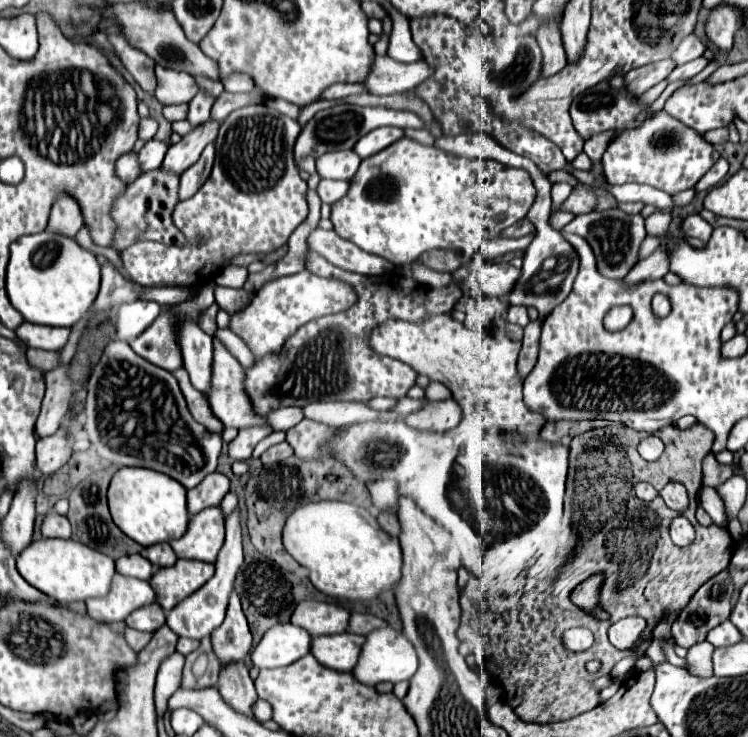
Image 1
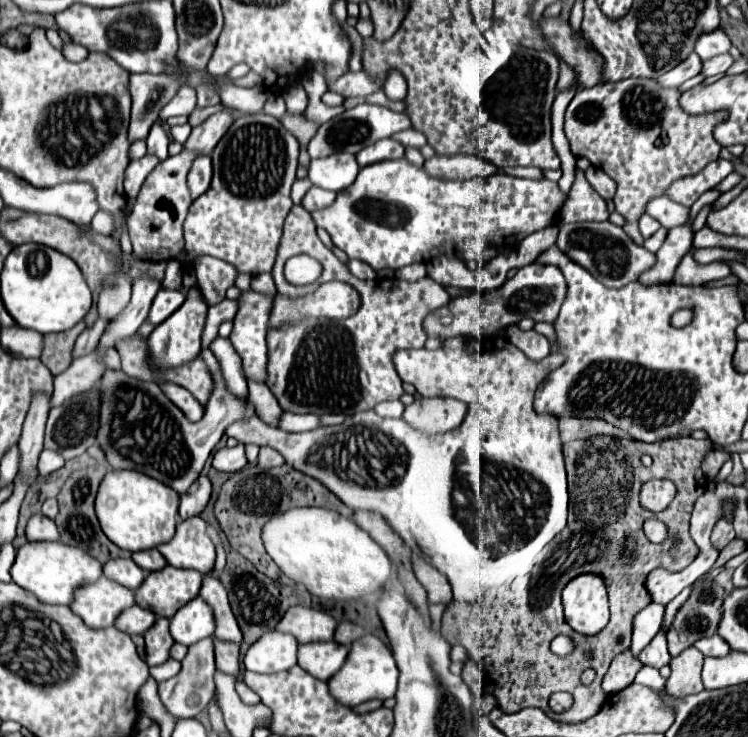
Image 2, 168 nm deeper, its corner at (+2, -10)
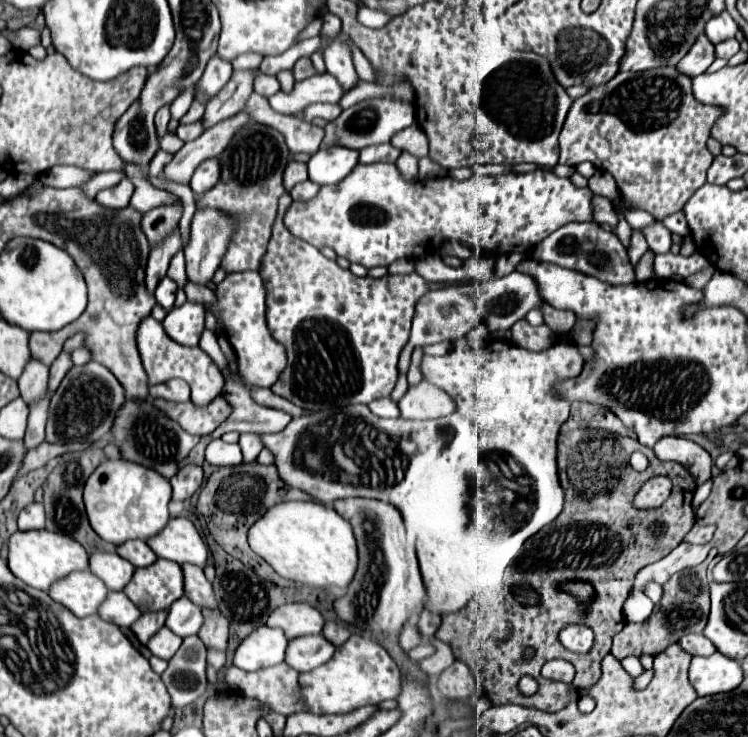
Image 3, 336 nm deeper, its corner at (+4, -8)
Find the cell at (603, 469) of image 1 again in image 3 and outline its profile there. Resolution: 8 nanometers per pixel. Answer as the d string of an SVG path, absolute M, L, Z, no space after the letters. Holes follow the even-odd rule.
M575 430L559 436L559 478L565 488L565 508L559 514L559 520L551 522L539 530L523 546L521 556L511 564L505 576L505 622L511 624L515 632L515 646L483 646L487 634L479 636L479 658L477 658L477 680L481 682L485 694L493 706L519 704L531 706L543 712L559 712L571 700L577 700L581 690L591 688L599 682L601 660L609 654L611 642L617 632L623 630L623 604L633 590L635 574L651 562L661 560L671 550L675 550L685 534L695 524L691 510L691 494L695 478L679 462L663 462L647 446L641 446L637 440L619 436L607 430ZM635 450L643 450L649 456L649 468L645 472L635 472L629 464L629 456ZM665 474L673 480L673 492L669 500L657 510L635 510L633 496L637 494L641 482L651 476ZM651 522L667 522L667 532L661 538L649 534ZM563 580L587 580L595 586L597 596L585 614L575 612L575 600L557 590L557 584ZM571 624L589 624L595 632L593 650L587 656L569 652L559 642L559 632ZM527 646L535 648L533 660L523 660L523 650ZM563 658L569 660L577 674L571 684L545 680L539 672L547 660ZM485 660L495 660L495 668L485 668ZM523 674L533 676L539 682L539 692L531 698L525 698L517 690L517 682Z

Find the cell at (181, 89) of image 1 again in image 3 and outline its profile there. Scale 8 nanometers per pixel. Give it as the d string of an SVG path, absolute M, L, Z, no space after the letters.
M187 88L173 104L171 104L171 118L181 118L181 116L185 116L185 112L189 110L189 106L191 106L191 102L195 100L195 92L193 92L193 88Z

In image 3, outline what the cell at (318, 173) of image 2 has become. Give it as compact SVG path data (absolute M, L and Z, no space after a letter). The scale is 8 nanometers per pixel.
M333 146L319 150L311 156L309 164L309 180L319 186L339 184L357 164L357 152L343 146Z

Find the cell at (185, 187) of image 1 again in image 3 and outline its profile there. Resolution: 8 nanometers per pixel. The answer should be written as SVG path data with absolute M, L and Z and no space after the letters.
M211 158L195 168L195 174L193 174L189 186L199 196L199 194L207 192L209 188L213 188L217 184L217 180L219 180L219 160Z

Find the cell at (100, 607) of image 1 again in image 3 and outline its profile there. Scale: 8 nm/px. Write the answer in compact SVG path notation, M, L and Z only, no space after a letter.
M89 570L73 572L71 576L65 576L65 580L57 580L49 590L49 596L69 608L77 618L97 614L99 604L103 604L107 594L109 588Z

